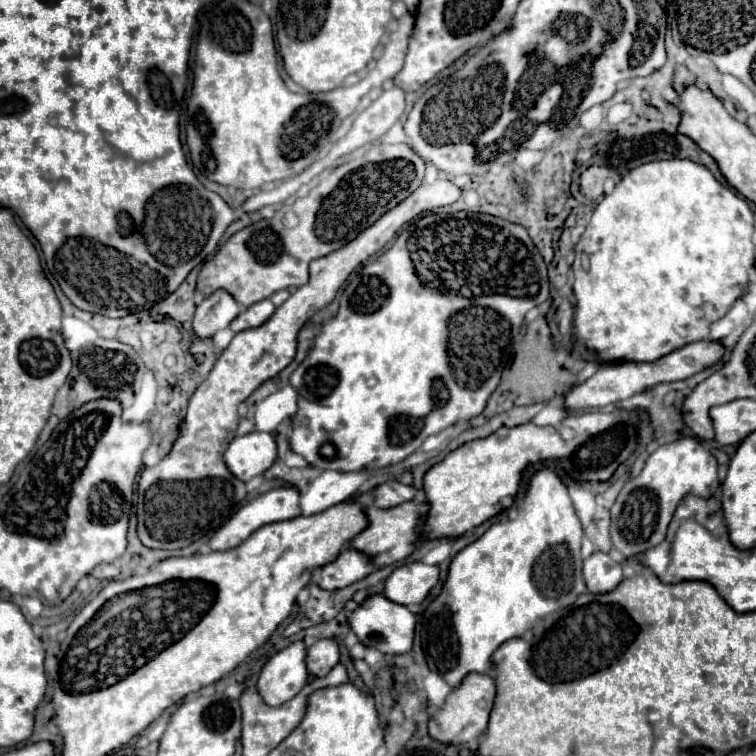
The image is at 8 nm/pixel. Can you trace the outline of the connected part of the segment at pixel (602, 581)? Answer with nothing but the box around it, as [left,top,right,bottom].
[583,552,623,594]

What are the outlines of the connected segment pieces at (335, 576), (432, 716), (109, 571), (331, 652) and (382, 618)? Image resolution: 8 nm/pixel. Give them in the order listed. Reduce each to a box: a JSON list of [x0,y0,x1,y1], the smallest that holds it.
[[319,548,375,590],[427,674,495,746],[91,564,119,580],[305,638,339,678],[349,596,415,654]]

